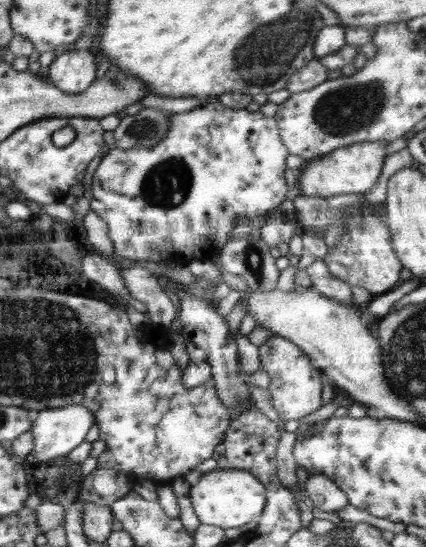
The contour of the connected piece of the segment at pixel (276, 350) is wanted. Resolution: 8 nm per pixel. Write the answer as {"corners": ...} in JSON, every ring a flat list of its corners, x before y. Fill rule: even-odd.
{"corners":[[272,335,258,348,260,369,267,371,267,375,271,378,268,387,271,403,283,422,298,420,301,423,308,415,323,407,322,375,319,370,311,366,311,360,301,352,301,347,291,343,291,340,285,337]]}

